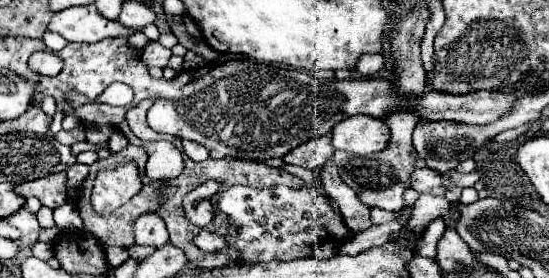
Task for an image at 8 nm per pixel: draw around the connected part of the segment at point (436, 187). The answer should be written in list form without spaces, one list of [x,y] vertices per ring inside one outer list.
[[[429,167],[415,169],[411,173],[409,187],[415,189],[417,193],[431,193],[431,195],[437,195],[437,197],[445,197],[445,191],[447,191],[445,185],[443,185],[443,175],[429,169]]]

